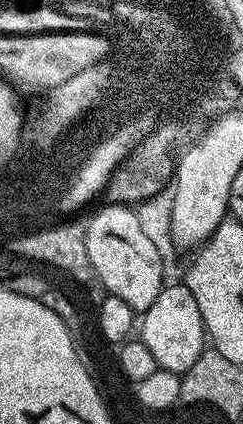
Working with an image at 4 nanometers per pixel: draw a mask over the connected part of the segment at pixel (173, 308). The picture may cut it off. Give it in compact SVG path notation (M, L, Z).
M184 284L169 285L162 285L159 296L155 296L155 304L151 304L151 308L140 315L139 341L147 344L160 369L183 375L207 349L207 335L203 316L199 316L199 304L195 304L195 296L191 296Z

